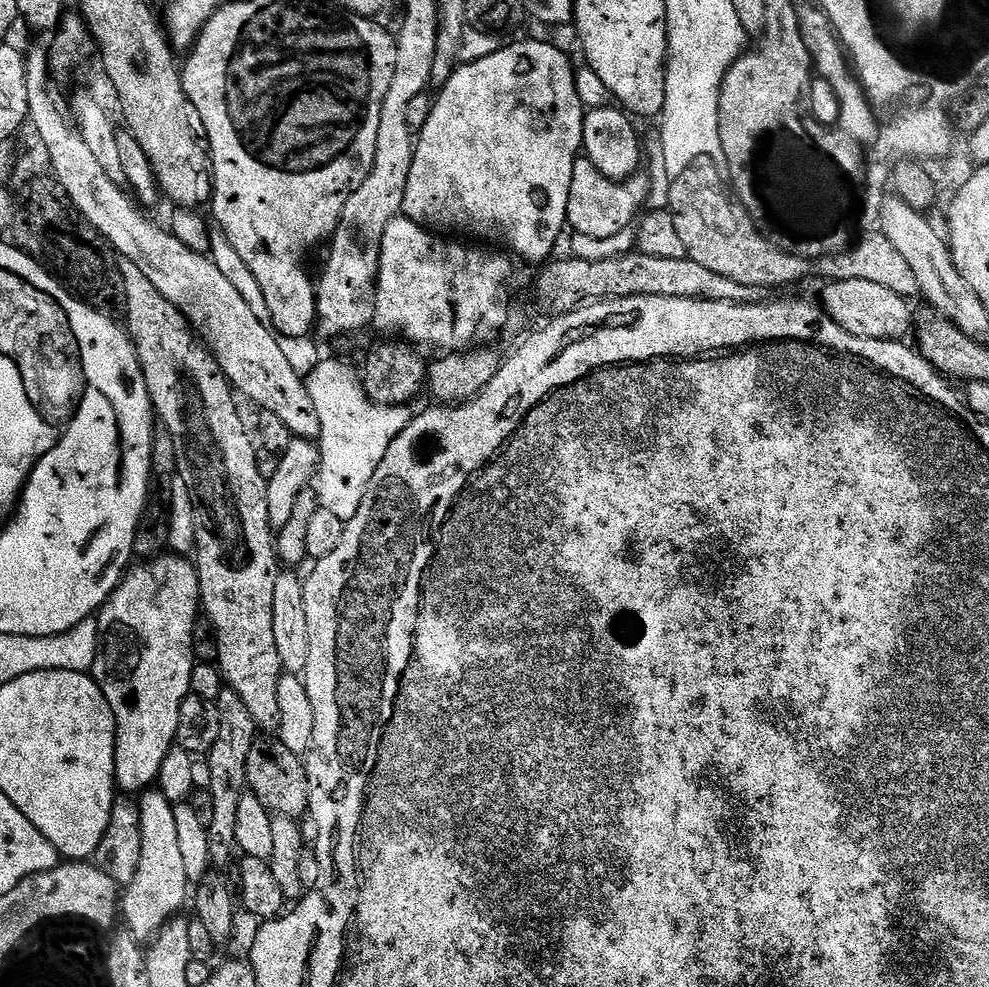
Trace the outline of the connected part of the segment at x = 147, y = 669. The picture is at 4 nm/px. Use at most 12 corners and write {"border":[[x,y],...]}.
{"border":[[191,559],[140,562],[98,613],[116,783],[157,783],[192,691]]}

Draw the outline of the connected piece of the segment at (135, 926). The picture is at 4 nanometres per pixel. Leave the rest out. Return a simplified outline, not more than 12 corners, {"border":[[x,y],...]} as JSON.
{"border":[[139,797],[142,858],[122,920],[152,942],[190,896],[174,804]]}

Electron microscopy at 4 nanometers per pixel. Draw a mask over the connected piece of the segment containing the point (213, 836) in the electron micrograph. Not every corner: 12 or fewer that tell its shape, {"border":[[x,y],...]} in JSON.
{"border":[[234,691],[216,701],[222,726],[206,757],[212,863],[237,851],[238,802],[258,725]]}

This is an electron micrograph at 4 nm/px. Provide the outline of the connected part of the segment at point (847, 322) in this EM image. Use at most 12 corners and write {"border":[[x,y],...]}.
{"border":[[865,280],[827,285],[822,307],[858,338],[900,342],[909,301]]}

